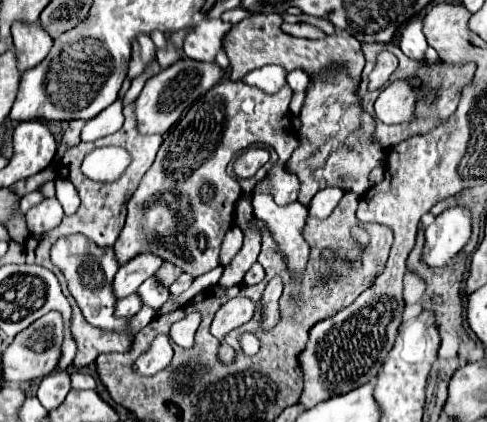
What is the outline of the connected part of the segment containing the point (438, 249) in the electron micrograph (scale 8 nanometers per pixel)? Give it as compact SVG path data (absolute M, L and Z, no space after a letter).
M467 206L443 210L425 230L425 262L429 266L445 266L469 240L471 224L471 210Z

